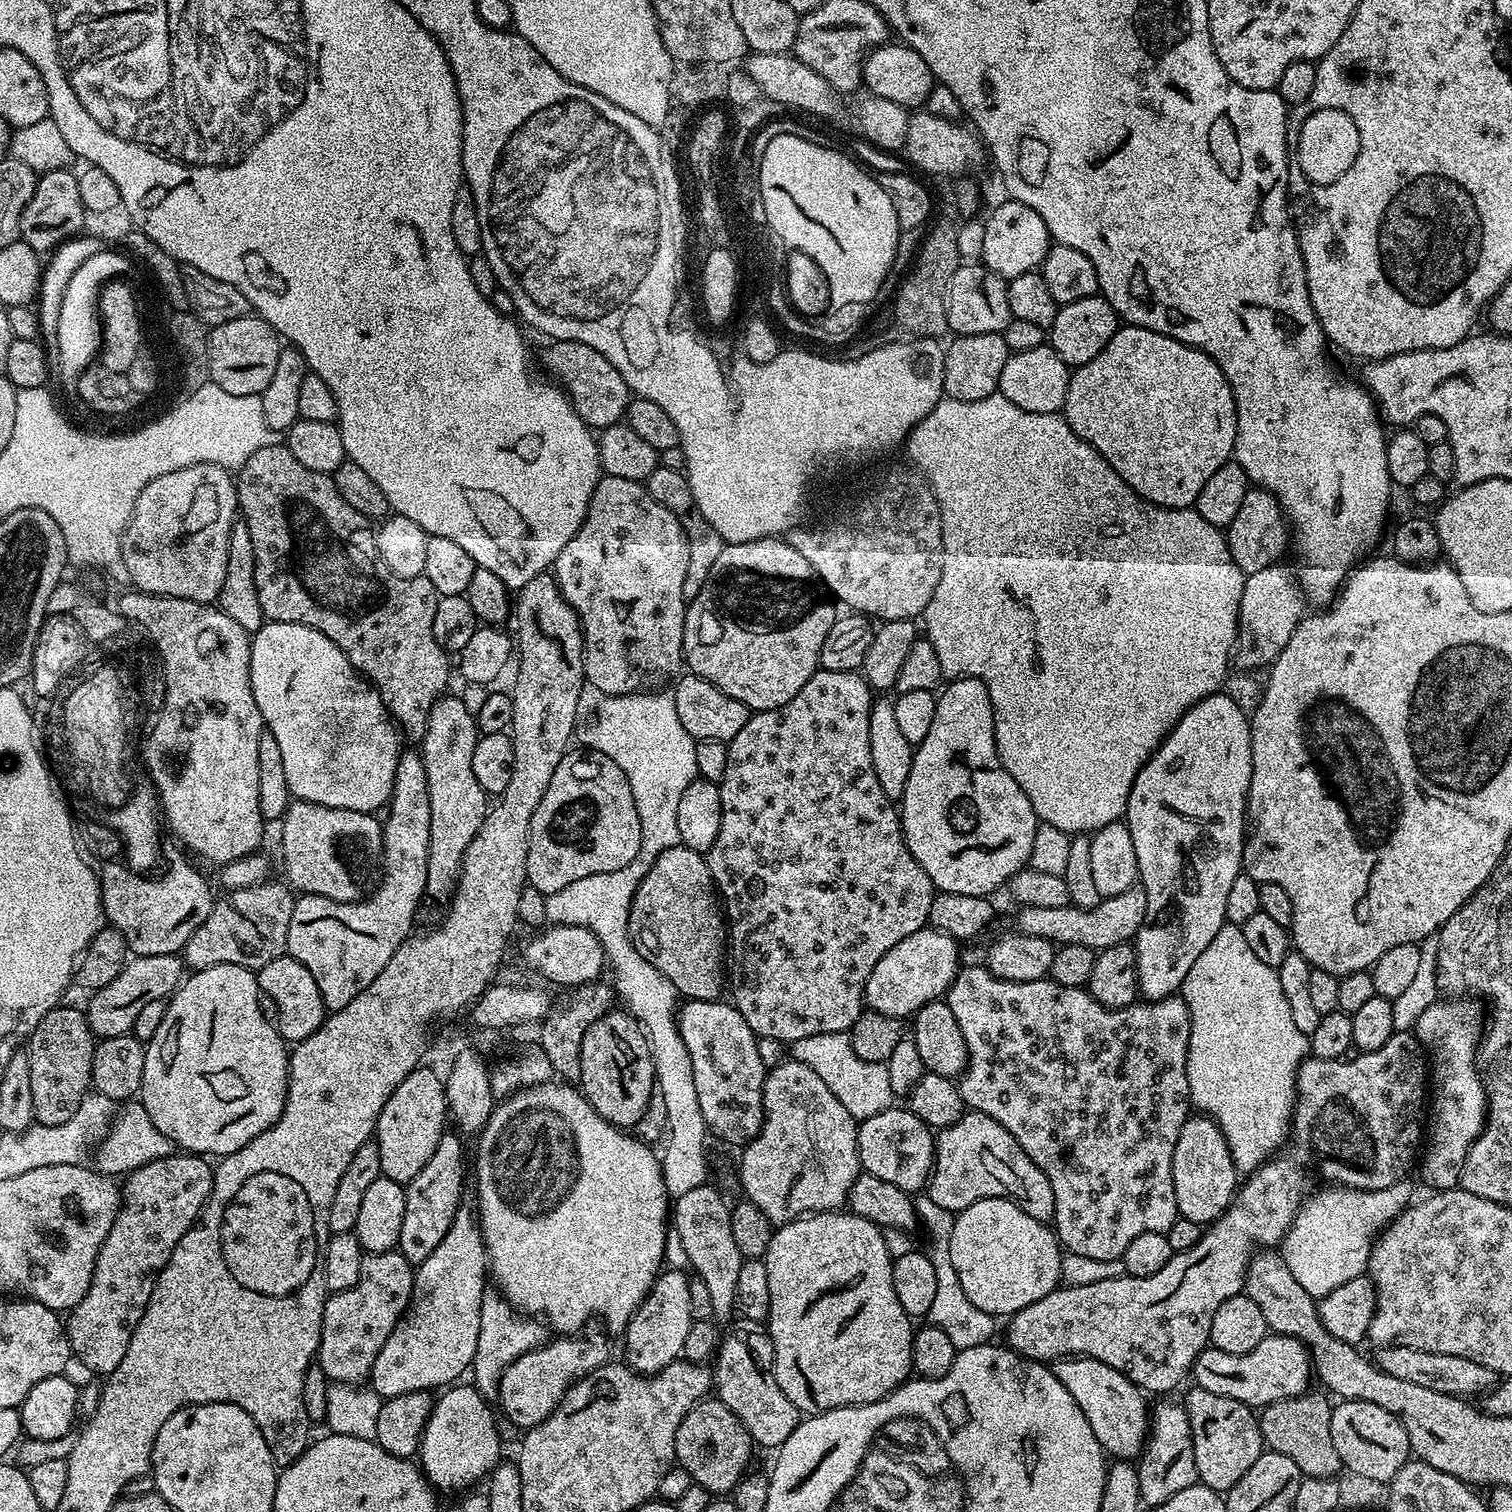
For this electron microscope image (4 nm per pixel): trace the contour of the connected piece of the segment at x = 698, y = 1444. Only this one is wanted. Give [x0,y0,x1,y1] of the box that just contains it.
[676,1398,754,1494]

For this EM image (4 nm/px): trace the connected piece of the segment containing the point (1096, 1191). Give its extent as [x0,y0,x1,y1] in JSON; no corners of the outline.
[946,967,1190,1260]

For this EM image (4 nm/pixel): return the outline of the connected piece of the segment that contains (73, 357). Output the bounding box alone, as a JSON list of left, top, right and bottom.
[58,250,130,382]

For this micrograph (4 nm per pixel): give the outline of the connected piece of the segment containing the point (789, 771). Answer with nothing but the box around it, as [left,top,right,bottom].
[706,668,934,1042]

